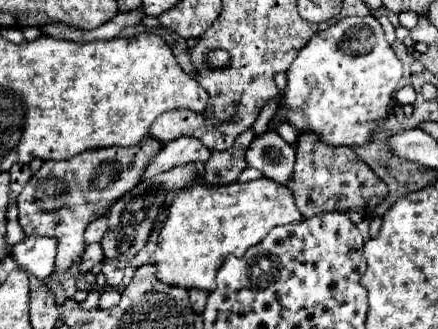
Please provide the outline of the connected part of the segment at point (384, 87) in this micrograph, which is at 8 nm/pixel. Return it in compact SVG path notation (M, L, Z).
M349 16L337 20L327 30L313 34L285 74L287 86L279 96L281 106L269 122L269 130L275 130L281 122L289 122L291 126L299 128L299 132L317 134L321 142L329 146L365 146L381 130L379 124L389 116L391 98L403 76L403 66L393 48L387 44L377 18Z

